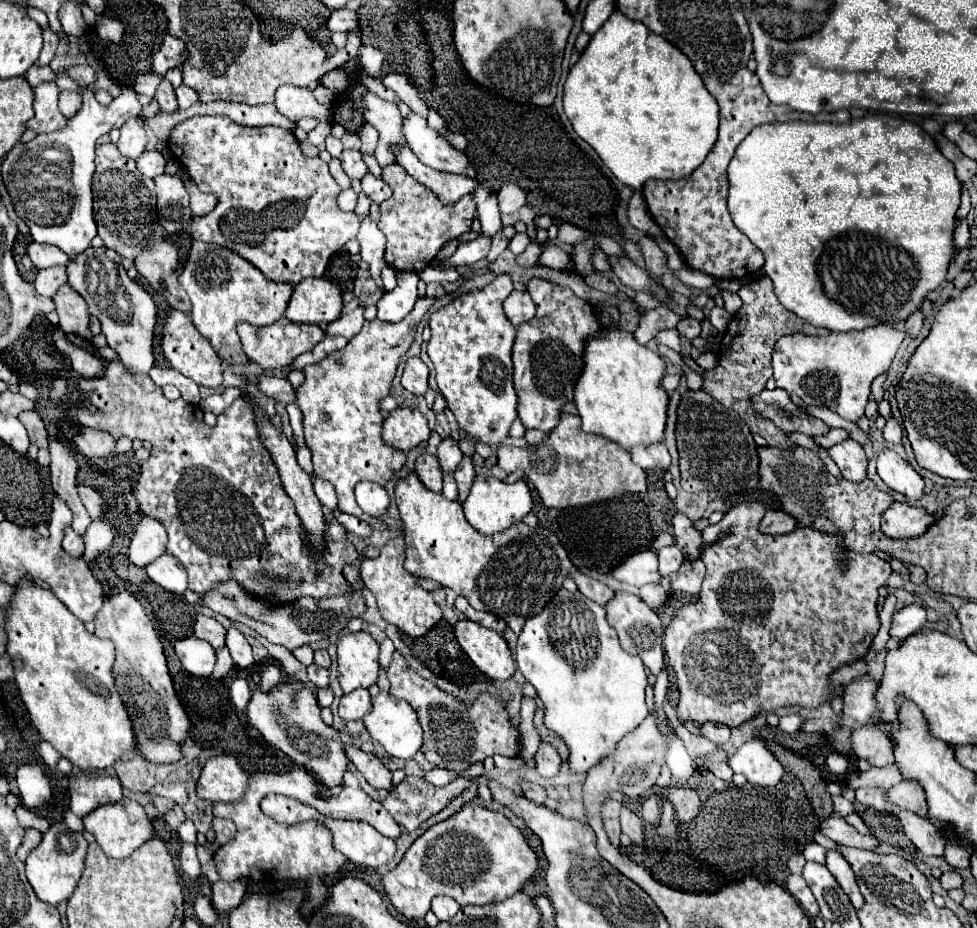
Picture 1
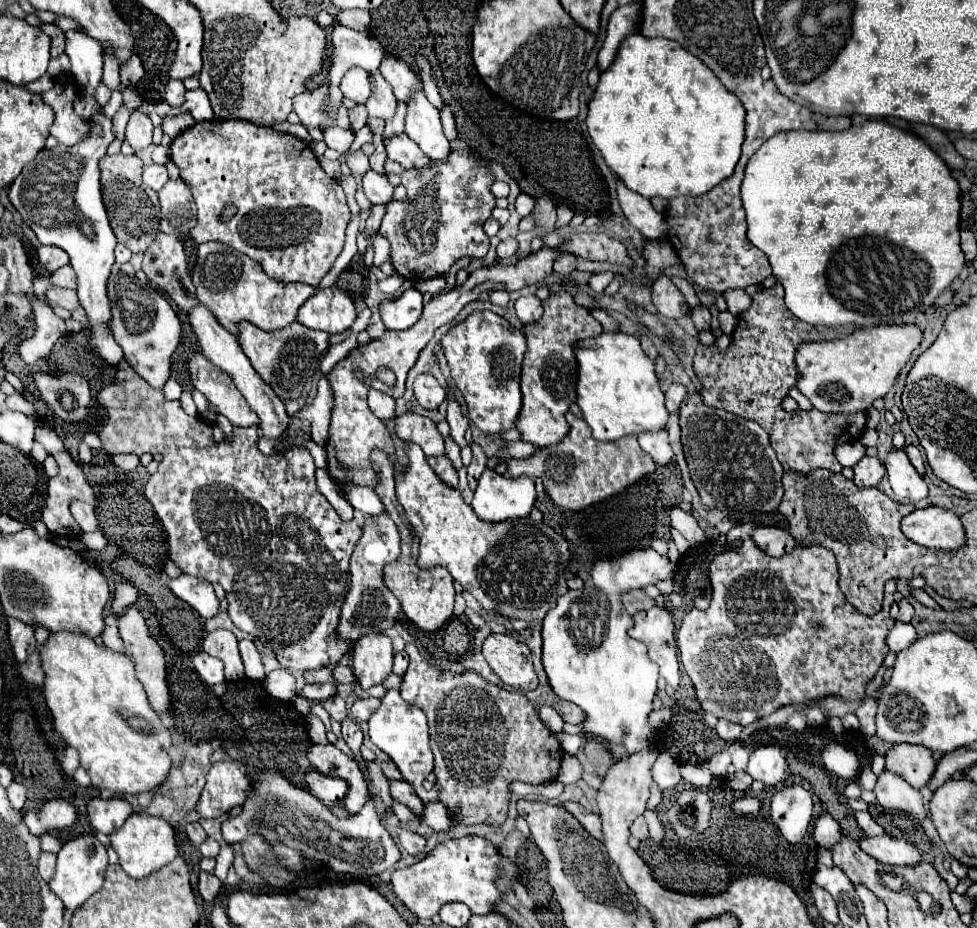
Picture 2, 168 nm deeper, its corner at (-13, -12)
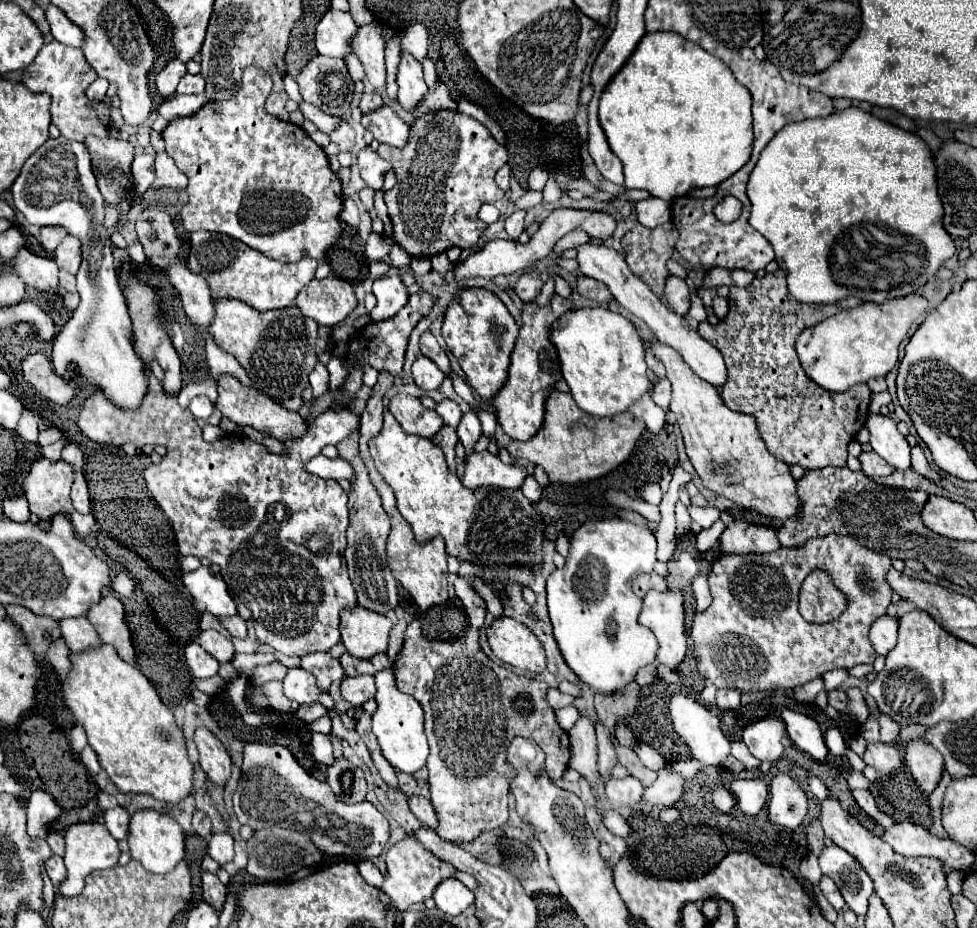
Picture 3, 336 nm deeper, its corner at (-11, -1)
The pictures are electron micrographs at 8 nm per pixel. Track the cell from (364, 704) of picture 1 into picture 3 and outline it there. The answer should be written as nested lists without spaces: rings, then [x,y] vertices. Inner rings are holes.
[[[356,676],[356,678],[344,678],[342,680],[342,696],[354,708],[358,708],[366,700],[374,698],[374,694],[376,694],[376,686],[374,686],[372,676]]]

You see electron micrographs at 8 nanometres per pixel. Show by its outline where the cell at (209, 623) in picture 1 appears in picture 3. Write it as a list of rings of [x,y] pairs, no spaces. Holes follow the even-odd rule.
[[[206,630],[206,632],[202,632],[200,638],[198,638],[198,644],[200,644],[206,652],[210,652],[220,664],[228,664],[228,662],[234,658],[234,654],[236,654],[232,640],[230,640],[228,636],[224,636],[224,634],[216,632],[216,630]]]

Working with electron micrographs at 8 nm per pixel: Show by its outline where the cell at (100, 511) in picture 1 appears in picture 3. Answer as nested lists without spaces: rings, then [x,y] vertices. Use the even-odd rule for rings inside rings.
[[[39,458],[32,464],[32,470],[28,472],[28,476],[22,482],[26,500],[30,504],[30,512],[36,514],[40,520],[52,520],[56,514],[64,514],[70,516],[74,512],[72,502],[70,502],[70,488],[74,484],[74,466],[58,460],[52,462],[46,458]]]

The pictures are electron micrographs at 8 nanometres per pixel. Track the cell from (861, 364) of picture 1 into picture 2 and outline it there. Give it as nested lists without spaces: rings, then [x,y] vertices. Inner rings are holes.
[[[874,325],[856,329],[840,339],[822,343],[802,343],[796,353],[798,389],[818,411],[868,411],[874,399],[884,397],[910,353],[922,343],[924,335],[918,325]]]

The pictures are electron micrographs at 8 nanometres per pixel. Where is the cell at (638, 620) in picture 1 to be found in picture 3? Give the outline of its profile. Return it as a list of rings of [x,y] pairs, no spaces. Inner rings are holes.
[[[650,590],[644,596],[644,606],[638,618],[638,622],[648,626],[660,642],[658,662],[672,670],[678,668],[688,650],[686,618],[682,602],[684,600],[680,590],[666,590],[666,592]]]

